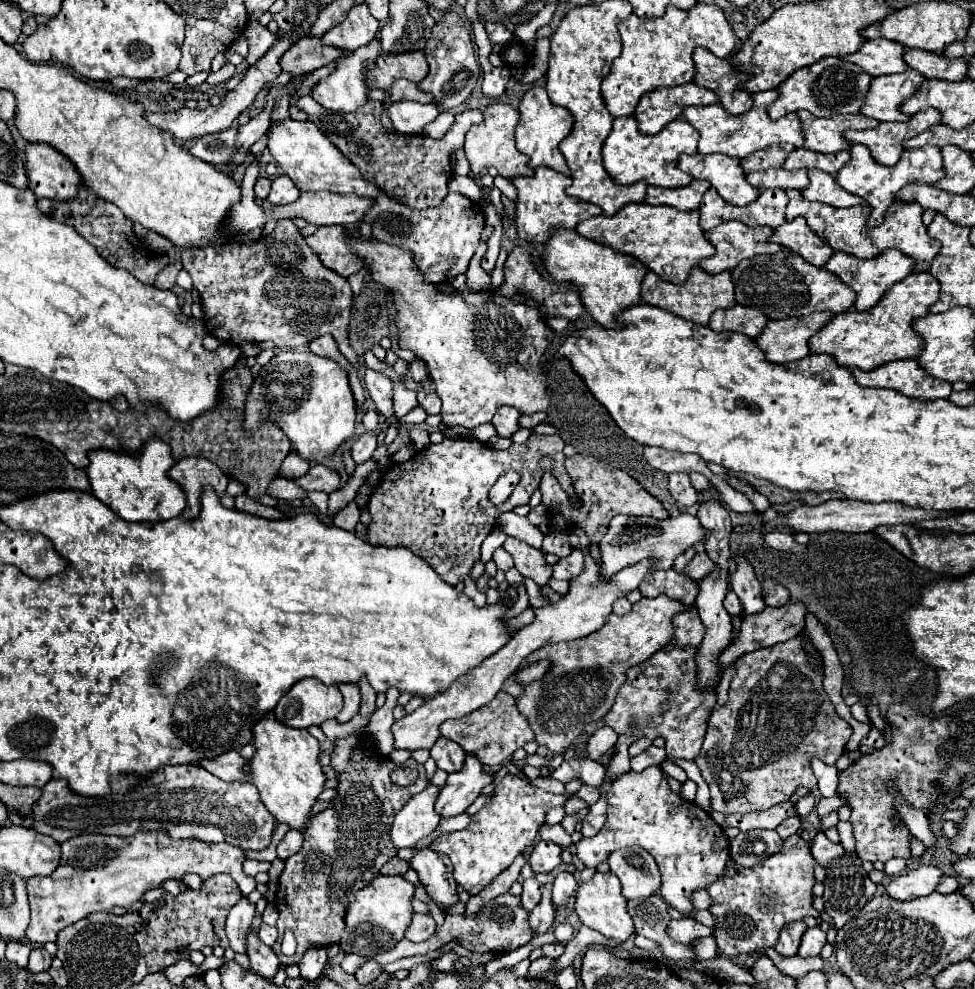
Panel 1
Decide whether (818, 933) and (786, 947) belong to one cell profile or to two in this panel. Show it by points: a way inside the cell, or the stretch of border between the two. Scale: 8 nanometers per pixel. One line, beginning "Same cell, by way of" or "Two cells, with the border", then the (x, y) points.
Two cells, with the border (797, 955), (803, 938), (803, 933), (805, 933), (805, 931), (808, 928)

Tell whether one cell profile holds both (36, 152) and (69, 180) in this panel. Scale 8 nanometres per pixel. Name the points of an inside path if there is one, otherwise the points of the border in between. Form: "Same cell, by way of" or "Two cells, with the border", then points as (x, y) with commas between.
Same cell, by way of (42, 164)

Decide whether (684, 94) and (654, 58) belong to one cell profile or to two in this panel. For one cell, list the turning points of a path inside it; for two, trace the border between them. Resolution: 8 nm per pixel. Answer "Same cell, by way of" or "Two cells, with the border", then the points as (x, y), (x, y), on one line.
Two cells, with the border (634, 115), (641, 97), (647, 93), (651, 93), (651, 91), (661, 87), (676, 87), (693, 81)

